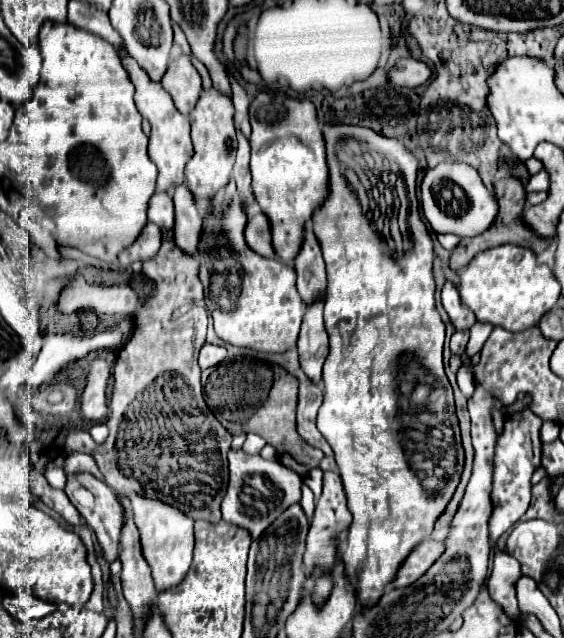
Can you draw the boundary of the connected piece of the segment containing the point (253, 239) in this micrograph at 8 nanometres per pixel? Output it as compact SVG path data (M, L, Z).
M254 214L248 220L244 238L246 238L248 246L252 246L252 250L256 250L256 254L268 256L268 258L276 256L274 248L272 248L272 240L270 240L270 224L264 214Z

